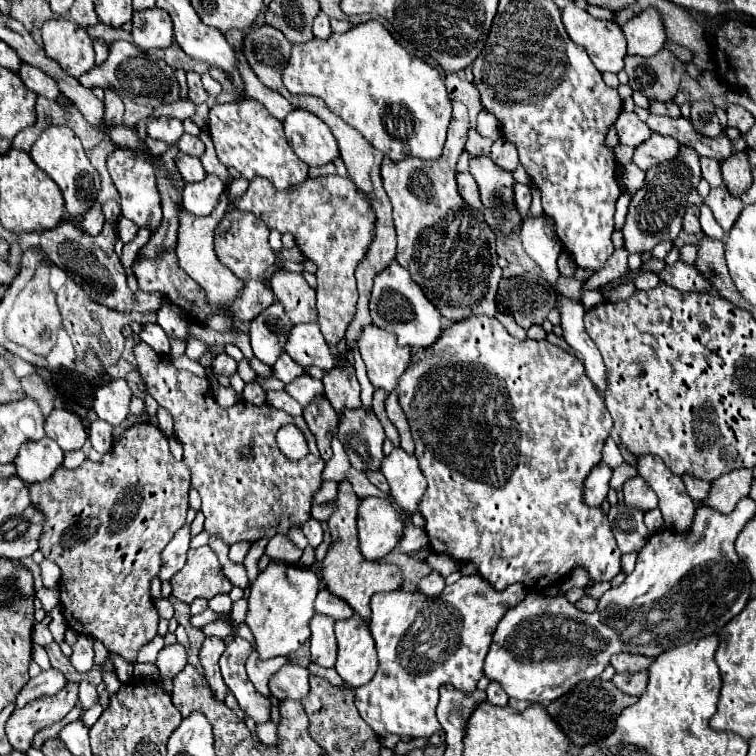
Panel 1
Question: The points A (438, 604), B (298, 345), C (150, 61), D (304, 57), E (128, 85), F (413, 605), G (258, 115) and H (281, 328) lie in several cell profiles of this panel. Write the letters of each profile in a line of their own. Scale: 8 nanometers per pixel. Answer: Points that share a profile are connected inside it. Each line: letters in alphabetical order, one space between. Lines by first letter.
A F
B
C E
D
G
H

